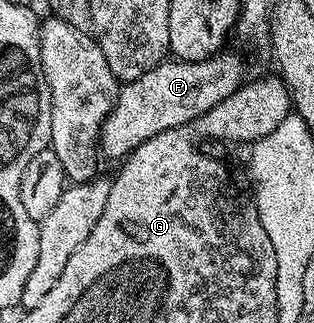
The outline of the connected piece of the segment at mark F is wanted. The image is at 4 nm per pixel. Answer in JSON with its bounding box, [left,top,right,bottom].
[98,50,246,160]

